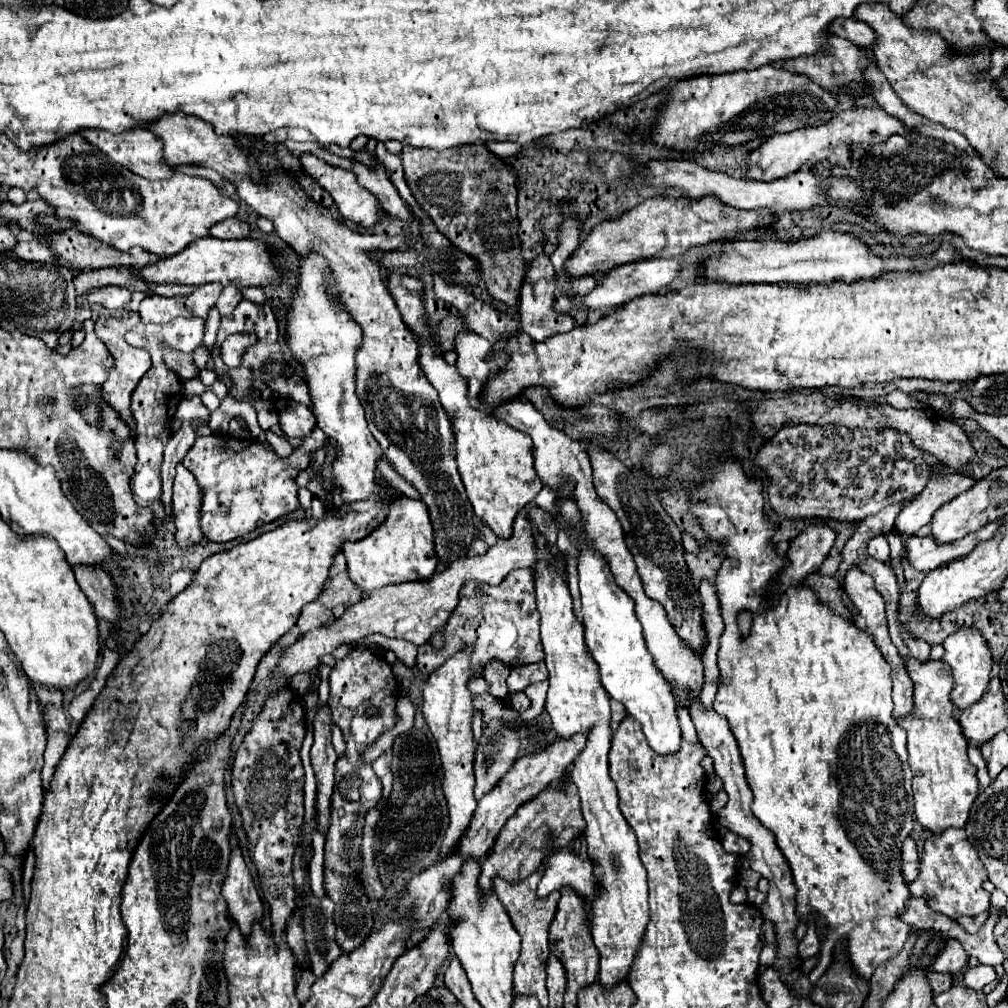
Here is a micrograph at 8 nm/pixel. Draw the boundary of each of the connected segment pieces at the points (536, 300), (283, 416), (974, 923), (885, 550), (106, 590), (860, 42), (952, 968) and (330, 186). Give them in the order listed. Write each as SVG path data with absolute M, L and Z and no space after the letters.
M539 256L535 258L529 268L527 268L527 276L521 288L521 300L519 300L519 314L521 314L521 328L535 340L547 340L557 332L569 332L575 328L575 320L569 314L557 314L553 310L553 298L555 298L557 286L555 286L555 270L553 264L547 256Z
M275 398L273 406L279 416L279 426L287 438L303 438L313 432L315 416L305 404L291 398Z
M983 912L983 914L979 914L977 918L959 918L957 922L959 922L967 932L975 932L975 930L987 920L987 916L989 916L989 912Z
M875 536L869 540L869 554L879 562L889 560L889 544L887 544L885 536Z
M77 564L73 568L73 572L75 572L75 578L77 578L81 590L93 604L95 614L99 618L109 620L115 626L117 616L119 616L119 608L117 608L119 604L117 604L117 596L113 590L115 586L113 586L109 574L101 566L85 566L85 564Z
M837 18L837 22L829 24L829 32L835 36L841 36L861 48L871 48L873 40L875 40L875 32L859 20L853 18Z
M949 938L943 946L943 952L937 954L937 958L931 964L931 970L935 972L949 972L949 974L959 974L963 970L963 966L967 964L969 956L965 952L965 948L961 946L959 940Z
M303 154L301 162L305 172L333 196L339 212L345 218L367 228L381 220L379 200L369 190L357 184L357 176L351 170L331 166L311 154Z

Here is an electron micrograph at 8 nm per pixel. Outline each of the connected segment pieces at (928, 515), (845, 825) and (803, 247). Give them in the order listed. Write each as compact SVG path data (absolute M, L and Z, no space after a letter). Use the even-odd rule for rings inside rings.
M953 472L953 474L933 474L933 478L927 482L927 488L917 496L917 500L909 502L909 506L903 506L903 510L897 516L895 528L901 536L911 536L919 528L931 522L935 510L959 496L961 492L969 490L975 484L975 480L969 474Z
M715 450L711 452L697 452L695 456L691 456L691 462L703 472L703 482L697 488L697 492L689 494L689 510L697 516L697 522L701 524L703 532L707 534L709 540L713 542L721 542L721 548L725 548L725 562L721 564L719 572L717 572L717 580L715 580L715 588L717 588L717 598L721 604L721 618L725 622L725 630L721 634L719 640L719 654L717 654L717 666L719 666L719 690L715 696L715 706L713 710L721 716L725 716L731 724L731 732L735 734L735 740L739 744L741 750L741 758L745 764L745 776L749 782L749 788L753 790L753 804L751 810L757 816L757 820L761 820L777 838L777 846L781 848L781 852L785 854L791 872L793 872L793 882L797 886L797 914L801 920L811 920L811 914L815 918L821 918L823 924L819 926L819 932L827 936L825 942L821 942L821 954L819 954L819 962L817 966L811 970L811 974L807 976L811 984L815 984L831 966L833 962L833 948L841 938L849 940L847 946L847 956L849 962L853 966L853 970L869 980L873 970L881 964L885 964L889 958L893 958L905 944L907 936L909 936L909 926L897 916L899 910L905 910L905 900L909 898L909 888L901 876L901 844L903 840L911 834L913 830L913 788L911 788L911 778L913 772L909 768L907 762L907 748L905 748L905 732L897 726L895 718L893 718L893 700L891 700L891 668L885 662L883 654L879 652L879 648L873 642L873 636L869 636L867 630L857 628L855 622L835 614L827 604L823 604L815 590L809 588L807 584L793 584L787 586L777 600L773 602L771 588L777 586L779 582L779 574L785 570L787 566L787 558L781 558L775 550L775 544L771 542L773 534L775 534L775 526L773 522L769 522L765 518L765 500L763 500L763 482L759 478L751 478L749 474L745 474L741 462L731 456L731 452L723 452L723 454L715 454ZM741 612L751 612L753 614L753 624L751 624L751 632L747 636L741 634L739 626L737 626L737 616Z
M821 232L807 240L781 242L781 240L737 240L723 242L723 254L705 264L709 278L721 278L731 284L741 282L777 282L777 284L809 284L809 282L855 282L859 278L877 278L887 272L887 258L879 258L855 236L839 232Z

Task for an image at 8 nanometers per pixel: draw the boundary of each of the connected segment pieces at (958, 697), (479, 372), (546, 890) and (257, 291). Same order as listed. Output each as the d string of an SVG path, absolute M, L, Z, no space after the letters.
M961 628L961 630L957 630L949 638L945 638L943 646L945 646L943 660L951 666L953 680L955 680L955 688L951 690L951 702L959 710L965 710L967 706L971 706L973 702L977 702L981 698L981 694L985 692L985 688L989 684L989 672L991 672L991 664L993 664L991 650L987 646L985 636L977 628Z
M461 332L455 338L455 352L457 352L457 370L463 378L469 380L469 402L475 408L483 408L483 388L485 382L491 378L491 362L487 362L491 344L475 334L475 332Z
M571 848L551 850L545 860L547 870L539 882L539 896L547 896L553 890L571 886L579 896L585 898L587 908L597 894L597 880L593 880L593 860L585 854L575 854Z
M251 286L251 288L241 288L239 292L241 292L241 296L243 296L245 300L253 300L255 304L265 302L265 294L263 294L263 290L261 290L261 288L257 288L257 286Z

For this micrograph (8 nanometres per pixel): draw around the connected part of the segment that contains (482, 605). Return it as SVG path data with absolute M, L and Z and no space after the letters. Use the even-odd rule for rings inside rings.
M515 570L507 576L505 582L497 586L469 582L461 588L461 600L451 618L447 620L443 638L445 648L433 650L431 644L421 646L417 654L417 668L421 674L431 674L437 666L441 666L447 658L463 650L465 646L473 646L473 664L485 666L491 658L503 660L507 666L523 666L531 662L543 660L539 634L539 614L535 606L535 586L533 586L533 570Z

